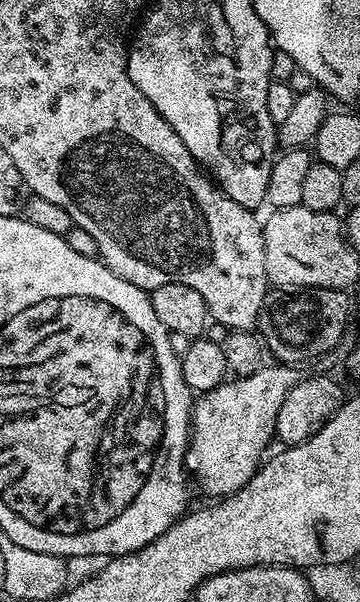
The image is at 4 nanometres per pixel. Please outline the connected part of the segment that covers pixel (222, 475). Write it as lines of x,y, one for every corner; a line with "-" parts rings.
293,364
272,365
262,365
246,378
226,380
193,403
185,464
195,486
197,481
198,488
210,494
210,499
220,500
243,488
263,461
261,450
268,448
269,441
274,441
283,396
301,382
303,374

